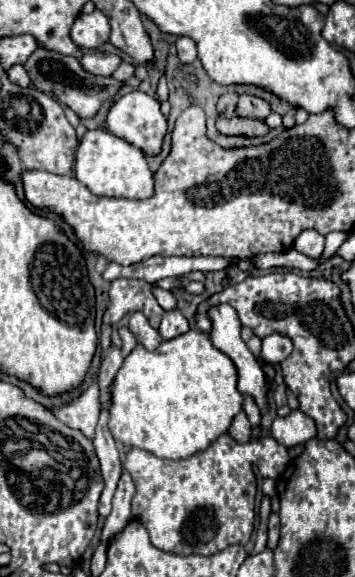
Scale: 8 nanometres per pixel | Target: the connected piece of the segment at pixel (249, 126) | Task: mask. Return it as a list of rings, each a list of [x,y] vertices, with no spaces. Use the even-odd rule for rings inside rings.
[[[218,118],[216,120],[216,130],[224,136],[264,136],[268,134],[268,126],[260,120],[252,118]]]

